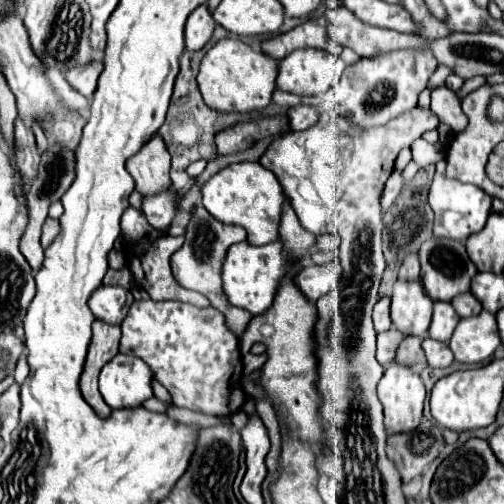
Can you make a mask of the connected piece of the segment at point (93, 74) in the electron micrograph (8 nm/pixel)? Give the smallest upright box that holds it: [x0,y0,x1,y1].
[66,60,102,98]

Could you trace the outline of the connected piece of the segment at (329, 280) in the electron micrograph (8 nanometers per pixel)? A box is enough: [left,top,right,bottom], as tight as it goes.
[294,260,340,304]

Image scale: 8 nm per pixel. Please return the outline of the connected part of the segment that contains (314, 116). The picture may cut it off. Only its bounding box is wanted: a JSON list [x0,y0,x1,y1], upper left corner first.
[288,104,318,130]

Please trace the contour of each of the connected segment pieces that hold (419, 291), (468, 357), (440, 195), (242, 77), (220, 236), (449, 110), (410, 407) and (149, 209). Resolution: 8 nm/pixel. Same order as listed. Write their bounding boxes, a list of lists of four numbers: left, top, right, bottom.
[[392,282,432,336],[450,310,500,364],[430,161,492,240],[196,38,278,112],[172,204,252,336],[430,86,468,134],[378,364,426,434],[142,188,176,232]]

